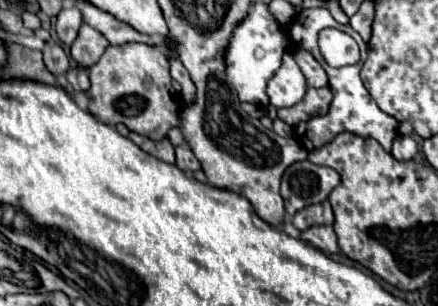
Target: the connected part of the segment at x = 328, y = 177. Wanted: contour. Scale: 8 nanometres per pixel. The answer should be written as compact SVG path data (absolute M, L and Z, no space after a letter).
M301 160L291 164L281 180L281 196L285 210L293 216L297 210L323 202L329 192L339 186L341 176L333 168Z

